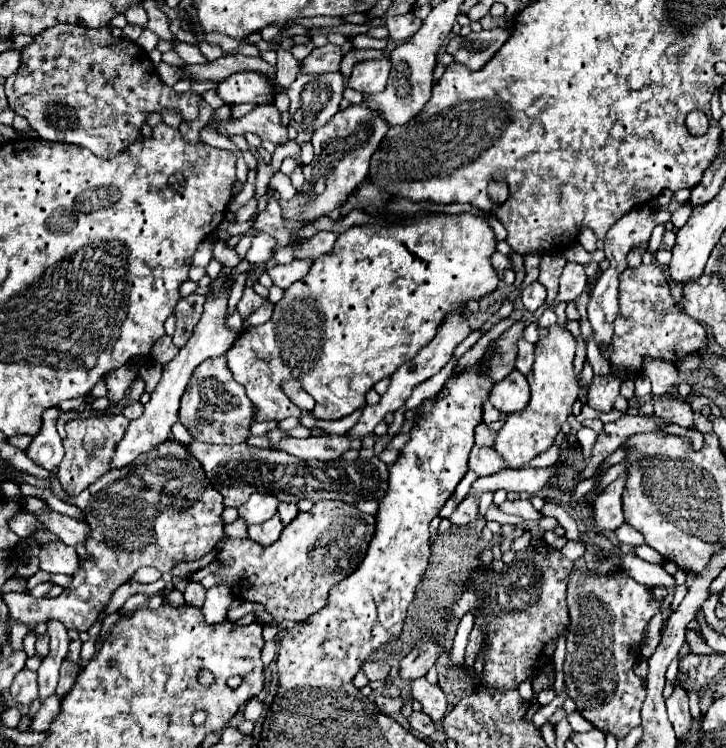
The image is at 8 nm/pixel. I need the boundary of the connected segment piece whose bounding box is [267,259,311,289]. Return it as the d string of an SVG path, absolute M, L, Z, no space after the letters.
M295 259L289 265L275 265L267 273L271 275L271 279L273 279L273 283L277 287L287 289L291 283L295 283L301 277L305 277L307 271L309 271L309 267L311 267L311 261L299 261L299 259Z

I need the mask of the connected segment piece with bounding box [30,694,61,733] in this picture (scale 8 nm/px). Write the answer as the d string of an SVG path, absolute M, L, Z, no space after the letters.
M56 694L48 697L41 705L39 711L32 719L30 729L32 732L46 732L60 710L61 703Z

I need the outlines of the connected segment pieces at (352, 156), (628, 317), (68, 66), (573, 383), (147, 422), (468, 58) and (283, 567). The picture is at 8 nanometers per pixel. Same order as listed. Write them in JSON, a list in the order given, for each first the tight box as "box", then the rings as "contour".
[{"box":[281,103,389,229],"contour":[[[363,103],[341,109],[327,125],[317,129],[311,139],[315,159],[303,167],[305,173],[303,191],[297,193],[291,201],[281,201],[285,225],[289,229],[299,229],[301,221],[311,223],[317,217],[327,215],[335,207],[343,205],[349,193],[357,189],[359,183],[365,181],[369,171],[369,159],[387,131],[389,131],[387,121],[383,121],[379,113],[371,113],[371,109],[367,109],[367,105]]]},{"box":[601,263,707,375],"contour":[[[659,263],[639,265],[625,269],[619,277],[619,315],[613,323],[613,341],[601,345],[601,353],[609,357],[613,369],[627,369],[627,373],[639,375],[645,359],[665,359],[677,365],[691,353],[699,353],[707,347],[707,331],[701,323],[689,317],[673,299],[667,269]]]},{"box":[5,25,203,159],"contour":[[[57,25],[55,29],[39,33],[39,37],[19,53],[19,73],[7,77],[5,83],[7,99],[11,101],[11,109],[25,117],[45,141],[73,143],[93,151],[97,157],[111,159],[141,139],[141,127],[153,111],[177,111],[185,121],[195,121],[199,117],[199,107],[203,103],[201,95],[195,91],[175,93],[157,77],[147,51],[127,37],[113,37],[109,27],[79,29],[79,25]]]},{"box":[495,325,579,469],"contour":[[[551,325],[549,337],[537,343],[535,365],[527,375],[531,387],[531,401],[523,411],[507,415],[505,425],[501,427],[495,439],[495,451],[503,457],[507,467],[511,469],[525,467],[531,459],[535,459],[553,445],[555,435],[561,431],[561,423],[565,423],[567,417],[571,415],[571,407],[579,395],[573,357],[575,357],[575,337],[569,333],[567,327]]]},{"box":[111,289,237,467],"contour":[[[223,289],[217,297],[211,297],[205,301],[205,311],[203,311],[201,321],[195,327],[193,337],[187,341],[187,345],[177,353],[177,357],[173,361],[163,365],[163,377],[161,377],[157,389],[151,393],[151,401],[145,405],[143,415],[129,423],[125,437],[117,445],[117,453],[111,461],[111,467],[129,465],[141,453],[151,451],[155,445],[159,445],[161,441],[165,441],[169,437],[173,423],[179,421],[179,401],[181,401],[181,395],[191,379],[193,369],[209,357],[225,355],[225,351],[233,345],[233,341],[237,337],[237,333],[233,333],[225,327],[225,317],[227,317],[227,289]]]},{"box":[445,29,509,71],"contour":[[[507,29],[469,33],[467,37],[455,35],[451,37],[445,49],[449,55],[453,55],[457,63],[463,63],[471,71],[479,71],[499,51],[507,37],[509,37]]]},{"box":[217,501,375,621],"contour":[[[319,501],[311,511],[299,513],[285,529],[279,541],[269,547],[263,547],[255,541],[247,539],[227,539],[219,561],[225,563],[217,575],[233,589],[239,599],[257,601],[267,607],[267,611],[279,621],[299,621],[317,613],[327,605],[327,593],[345,577],[349,577],[357,565],[363,561],[367,553],[367,545],[375,535],[375,517],[361,513],[355,505],[347,505],[345,501]]]}]

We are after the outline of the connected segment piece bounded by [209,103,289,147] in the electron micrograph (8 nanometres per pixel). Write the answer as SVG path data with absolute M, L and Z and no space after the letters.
M273 103L269 105L257 105L251 113L239 117L239 119L225 119L225 121L209 121L209 127L213 127L217 133L231 137L231 135L245 135L255 133L261 139L271 141L275 147L285 145L289 141L287 137L287 125L281 123L281 113L275 109Z

